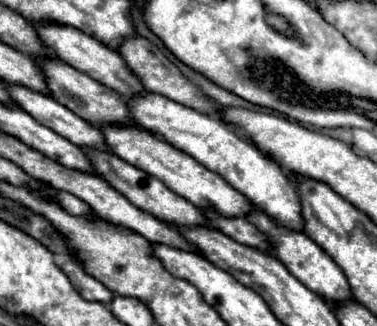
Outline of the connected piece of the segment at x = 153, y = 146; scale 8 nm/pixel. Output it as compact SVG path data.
M102 126L102 130L106 136L106 142L110 144L110 148L116 156L120 156L128 164L156 176L168 188L172 188L172 192L176 192L178 196L184 196L198 208L212 210L218 216L248 216L248 212L252 212L254 206L250 204L250 200L244 194L240 194L236 188L232 188L220 174L208 170L192 156L188 156L186 152L180 152L166 140L156 138L148 130L140 130L136 126Z

